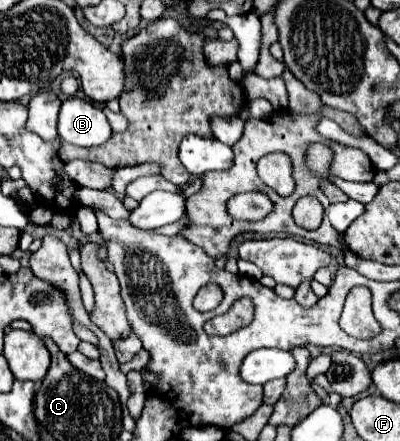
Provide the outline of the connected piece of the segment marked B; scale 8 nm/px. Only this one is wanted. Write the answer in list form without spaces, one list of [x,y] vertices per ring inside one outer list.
[[[69,97],[59,113],[59,137],[77,147],[95,147],[111,137],[111,127],[97,105]]]

